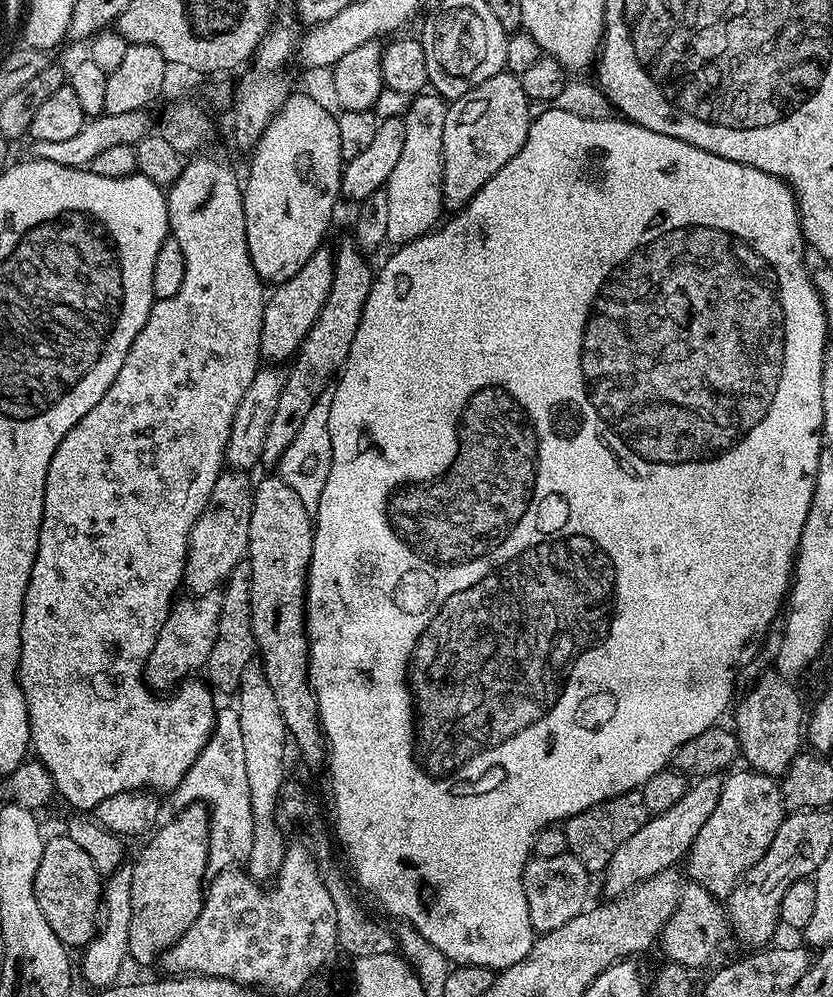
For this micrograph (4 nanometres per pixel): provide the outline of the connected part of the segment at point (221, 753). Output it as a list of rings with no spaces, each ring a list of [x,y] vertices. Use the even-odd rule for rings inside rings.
[[[221,707],[212,736],[207,740],[194,765],[172,791],[175,809],[203,803],[212,809],[210,842],[207,852],[208,876],[229,871],[247,863],[254,840],[253,807],[250,804],[250,784],[246,773],[246,750],[243,748],[238,714],[233,707]]]

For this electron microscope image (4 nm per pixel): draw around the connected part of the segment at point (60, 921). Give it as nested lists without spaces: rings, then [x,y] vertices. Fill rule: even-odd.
[[[67,834],[49,835],[45,839],[42,862],[38,866],[38,874],[34,874],[34,898],[38,898],[38,907],[42,909],[46,922],[50,922],[50,930],[54,930],[69,949],[83,949],[96,937],[102,877],[98,870],[94,870],[94,862],[90,862],[89,856]]]

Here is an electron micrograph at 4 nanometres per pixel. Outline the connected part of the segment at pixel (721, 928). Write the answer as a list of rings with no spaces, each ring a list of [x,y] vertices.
[[[681,883],[674,914],[670,914],[666,926],[660,931],[658,944],[659,947],[664,947],[664,952],[668,955],[665,957],[673,964],[697,970],[703,964],[710,963],[727,940],[730,940],[730,925],[725,905],[700,884]]]

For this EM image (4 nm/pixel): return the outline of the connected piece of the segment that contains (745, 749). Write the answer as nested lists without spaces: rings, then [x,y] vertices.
[[[775,670],[761,671],[751,681],[752,689],[735,705],[736,739],[740,741],[742,760],[751,771],[761,772],[773,778],[783,777],[790,762],[802,750],[802,737],[806,728],[806,708],[800,705],[800,696],[796,693],[796,684],[785,680]]]

